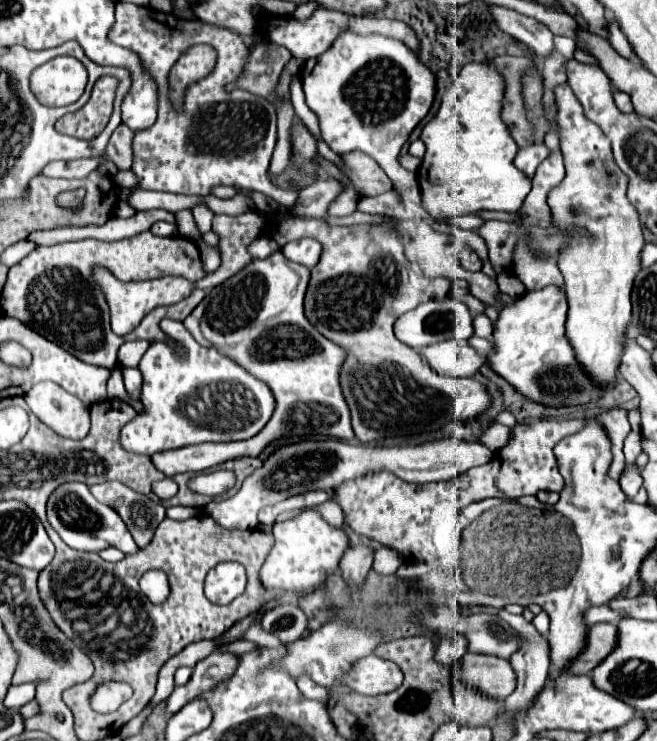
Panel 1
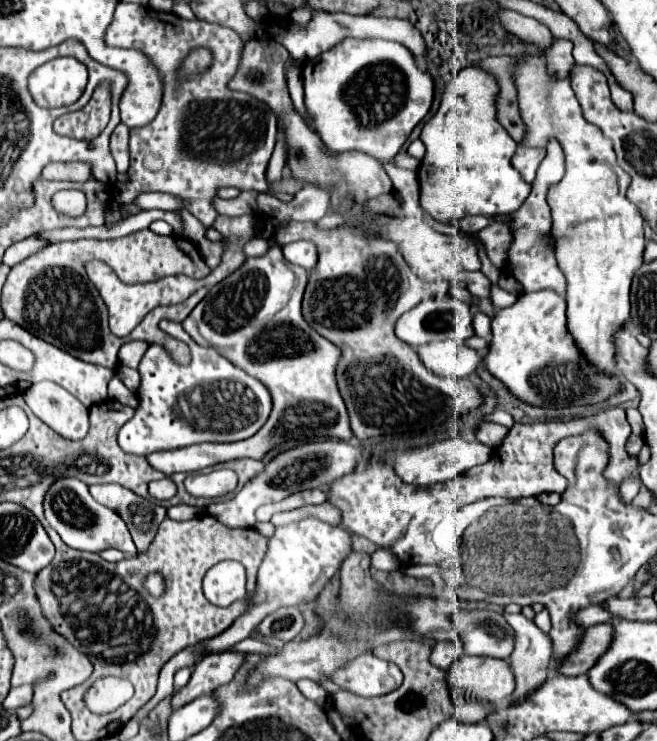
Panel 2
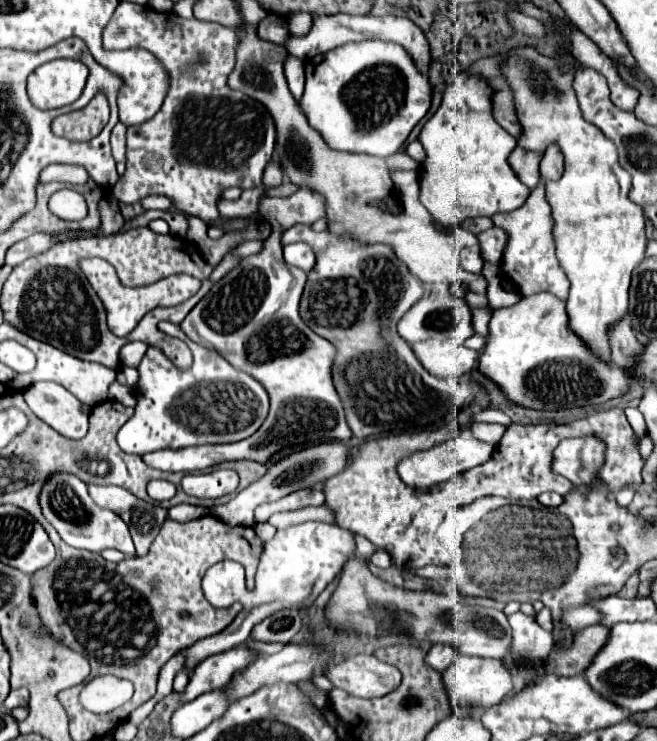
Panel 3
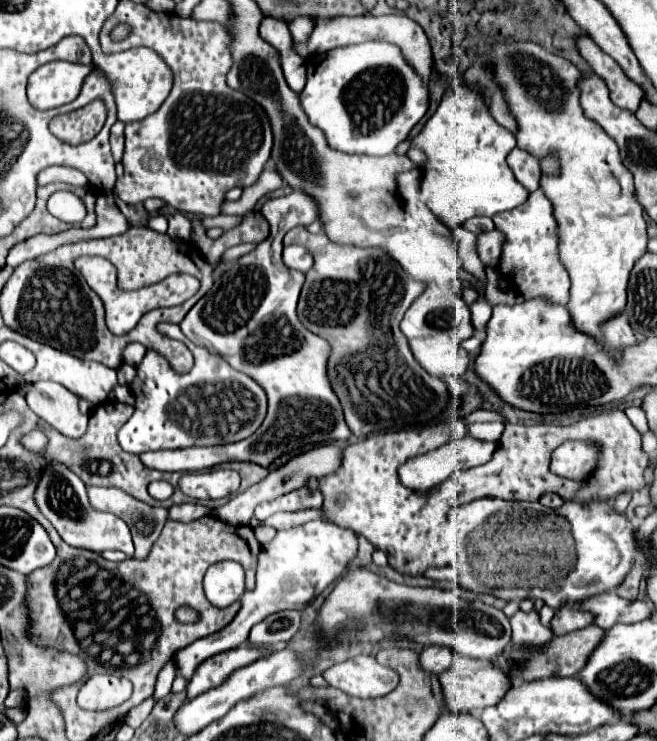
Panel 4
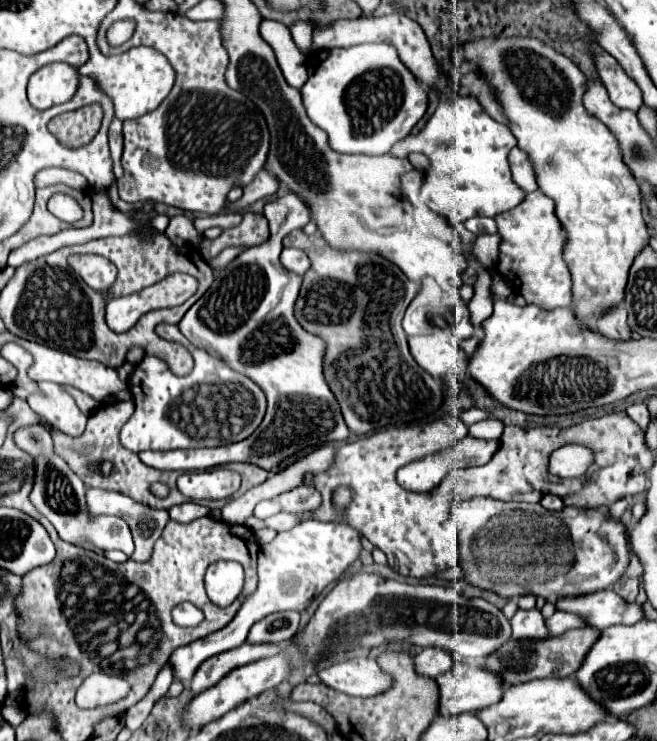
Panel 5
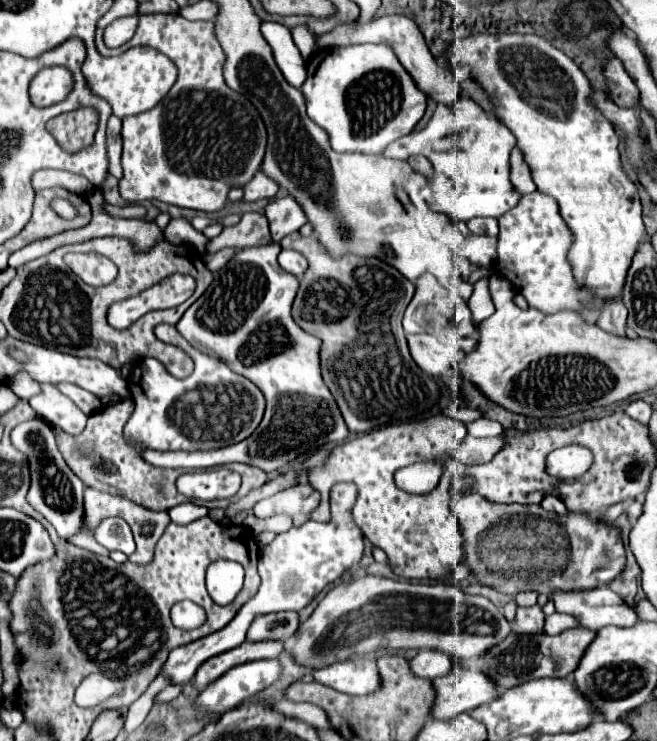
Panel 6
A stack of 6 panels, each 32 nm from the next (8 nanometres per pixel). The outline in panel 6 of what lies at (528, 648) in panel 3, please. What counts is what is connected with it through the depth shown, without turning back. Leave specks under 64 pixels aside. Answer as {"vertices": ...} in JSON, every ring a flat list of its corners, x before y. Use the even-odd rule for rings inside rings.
{"vertices":[[538,604,534,606,518,606,518,614,516,614,516,634,522,634,522,632,544,632,542,630,544,626,544,612]]}

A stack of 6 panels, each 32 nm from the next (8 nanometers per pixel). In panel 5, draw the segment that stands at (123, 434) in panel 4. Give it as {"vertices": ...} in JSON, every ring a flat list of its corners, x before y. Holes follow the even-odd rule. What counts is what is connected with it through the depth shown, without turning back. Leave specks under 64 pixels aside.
{"vertices":[[158,324,156,334,164,340,182,344,194,358,194,370,192,370,192,374,178,378,168,370,166,364,162,364,162,360,156,360,154,356,144,356,142,366,140,364,134,366,134,374,128,378,128,390,134,396,136,410,120,432,122,444,128,450,134,450,134,452,180,450,180,448,188,450,188,448,216,448,216,446,226,446,226,444,234,444,234,442,248,438,260,426,260,422,264,418,264,412,266,412,264,392,250,378,246,378,244,374,238,374,232,368,228,368,228,364,224,360,220,360,218,356,210,356,208,352,192,346,180,334,180,330,176,326]]}

